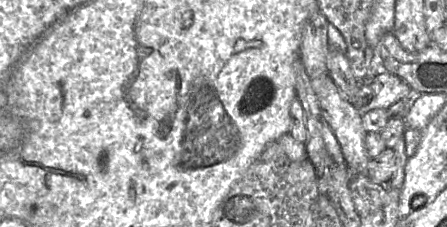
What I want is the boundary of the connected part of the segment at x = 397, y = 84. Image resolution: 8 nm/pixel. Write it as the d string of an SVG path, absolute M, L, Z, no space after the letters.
M381 71L371 79L359 82L349 102L363 115L377 108L387 109L399 100L411 98L413 94L411 87L401 78L388 71Z

